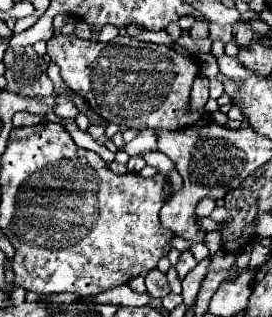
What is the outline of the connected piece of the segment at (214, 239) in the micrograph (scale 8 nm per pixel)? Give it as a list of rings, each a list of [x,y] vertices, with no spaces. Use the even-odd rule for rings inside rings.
[[[209,232],[206,233],[204,242],[206,243],[210,256],[214,256],[218,250],[222,248],[222,236],[220,232]]]

